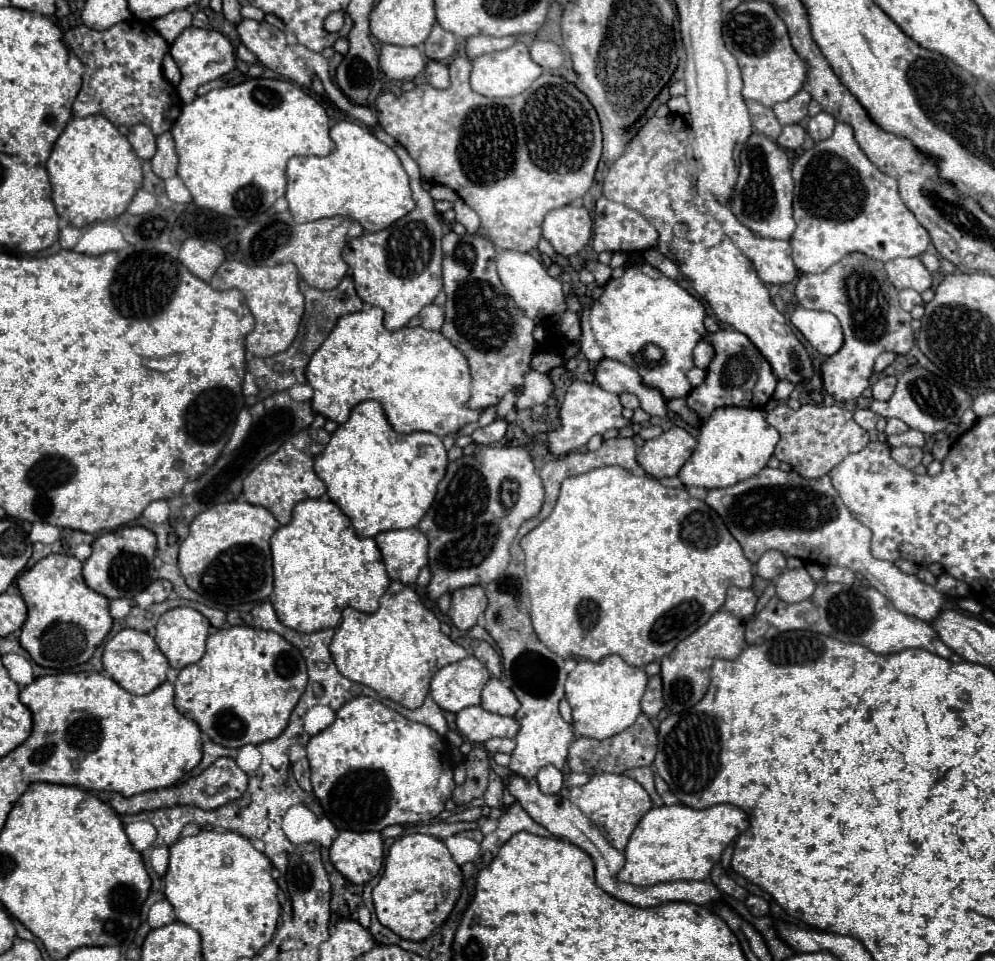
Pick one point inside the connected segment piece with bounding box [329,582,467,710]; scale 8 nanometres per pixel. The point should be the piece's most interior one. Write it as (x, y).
(395, 651)

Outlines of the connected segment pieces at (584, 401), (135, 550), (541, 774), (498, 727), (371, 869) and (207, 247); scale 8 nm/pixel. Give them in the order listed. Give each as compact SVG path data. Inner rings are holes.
M573 382L565 394L565 400L561 404L561 426L555 428L555 432L541 432L541 434L535 434L533 436L533 442L537 444L543 444L549 448L549 452L553 456L565 456L565 454L571 454L575 450L579 450L581 446L585 446L595 434L603 434L605 430L609 428L625 428L627 422L623 416L621 416L621 402L619 402L619 396L617 394L611 394L611 392L605 392L601 386L597 384L589 384L589 382Z
M125 526L113 532L101 534L93 544L93 554L83 562L85 584L105 598L129 598L133 600L153 582L153 558L157 550L155 534L141 526Z
M545 766L537 772L537 784L543 794L559 794L563 788L563 774L555 766Z
M481 706L463 708L457 714L457 730L471 742L487 742L489 738L515 738L519 726L511 716L499 716L483 710Z
M341 830L329 852L333 866L353 884L367 884L383 866L379 832Z
M187 238L179 250L179 262L187 266L191 274L195 274L205 282L211 280L211 276L223 264L223 260L225 260L225 252L221 250L221 246L209 240Z

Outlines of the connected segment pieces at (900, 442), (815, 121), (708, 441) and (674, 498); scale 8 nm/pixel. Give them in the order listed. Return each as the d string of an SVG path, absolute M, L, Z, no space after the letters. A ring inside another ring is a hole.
M907 430L905 434L895 434L895 436L887 436L887 444L891 448L897 446L925 446L925 436L919 430Z
M819 112L817 116L813 116L809 120L807 132L815 142L821 142L821 140L827 140L833 134L833 128L835 128L835 118L827 112Z
M735 406L715 410L711 418L701 426L697 448L679 470L679 480L685 486L701 486L707 490L733 486L759 474L767 466L777 442L779 434L765 422L761 410Z
M603 466L579 476L571 476L561 484L559 500L553 512L533 528L525 538L521 538L521 548L525 552L525 568L529 580L529 596L531 596L531 620L537 636L553 654L561 658L575 658L575 660L601 660L609 654L621 656L629 666L645 666L649 662L661 660L665 654L677 646L677 642L685 640L693 630L701 628L713 612L717 612L725 604L725 592L729 586L741 580L741 588L751 588L753 584L753 564L745 558L741 544L731 536L729 528L721 520L721 516L707 506L703 500L697 500L687 494L685 488L667 488L659 484L657 478L651 476L635 476L621 466Z

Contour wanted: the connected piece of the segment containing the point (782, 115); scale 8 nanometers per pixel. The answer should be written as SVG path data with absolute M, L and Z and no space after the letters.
M801 90L797 92L793 98L785 100L785 102L779 102L773 106L773 112L777 116L777 120L787 126L787 124L797 124L799 120L803 120L807 116L807 104L809 104L811 96L809 92Z

